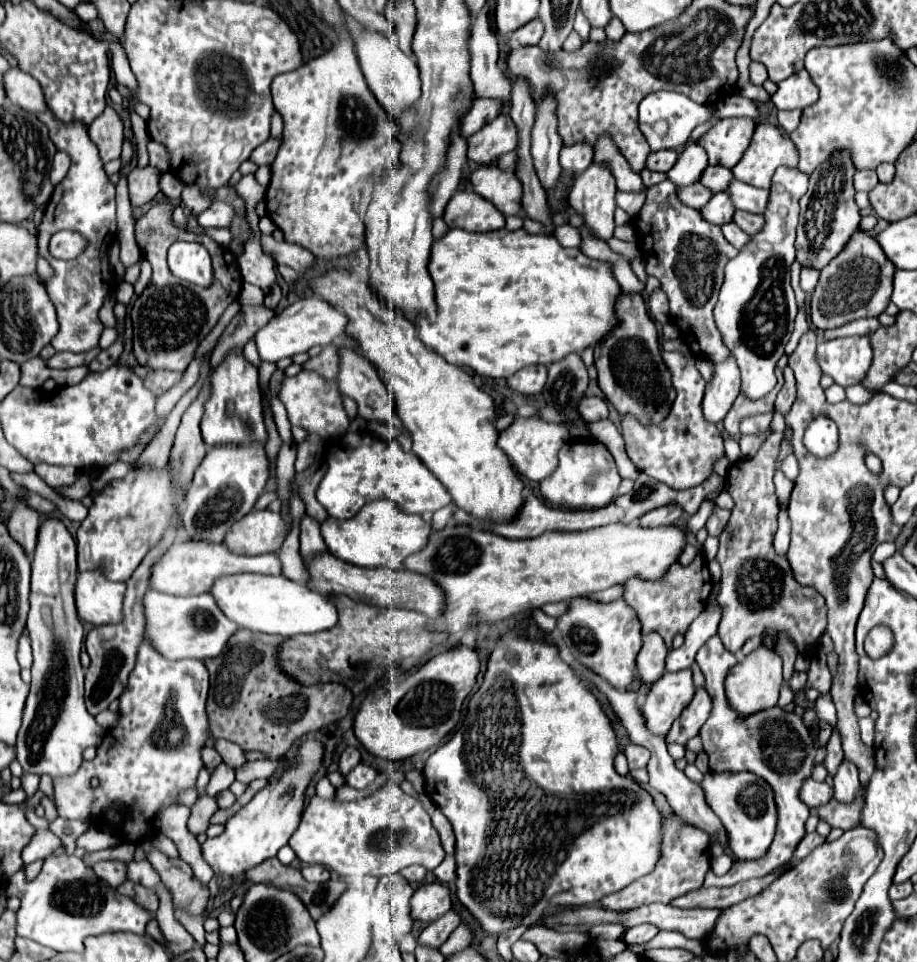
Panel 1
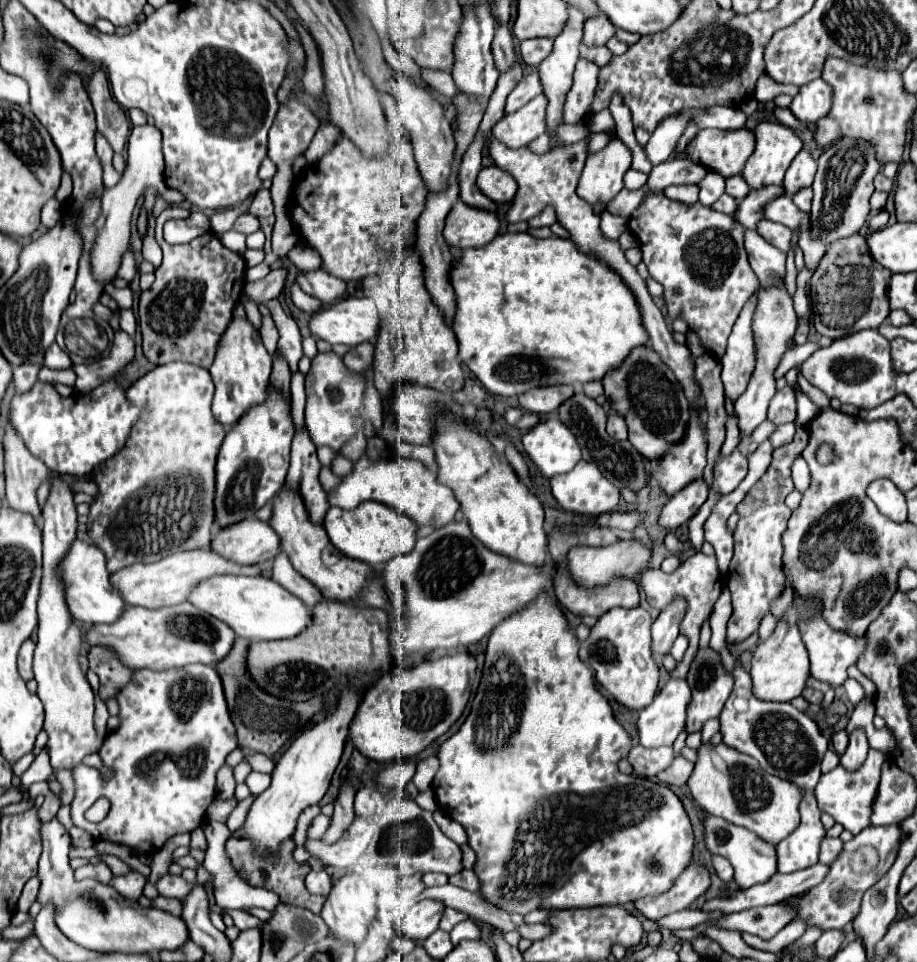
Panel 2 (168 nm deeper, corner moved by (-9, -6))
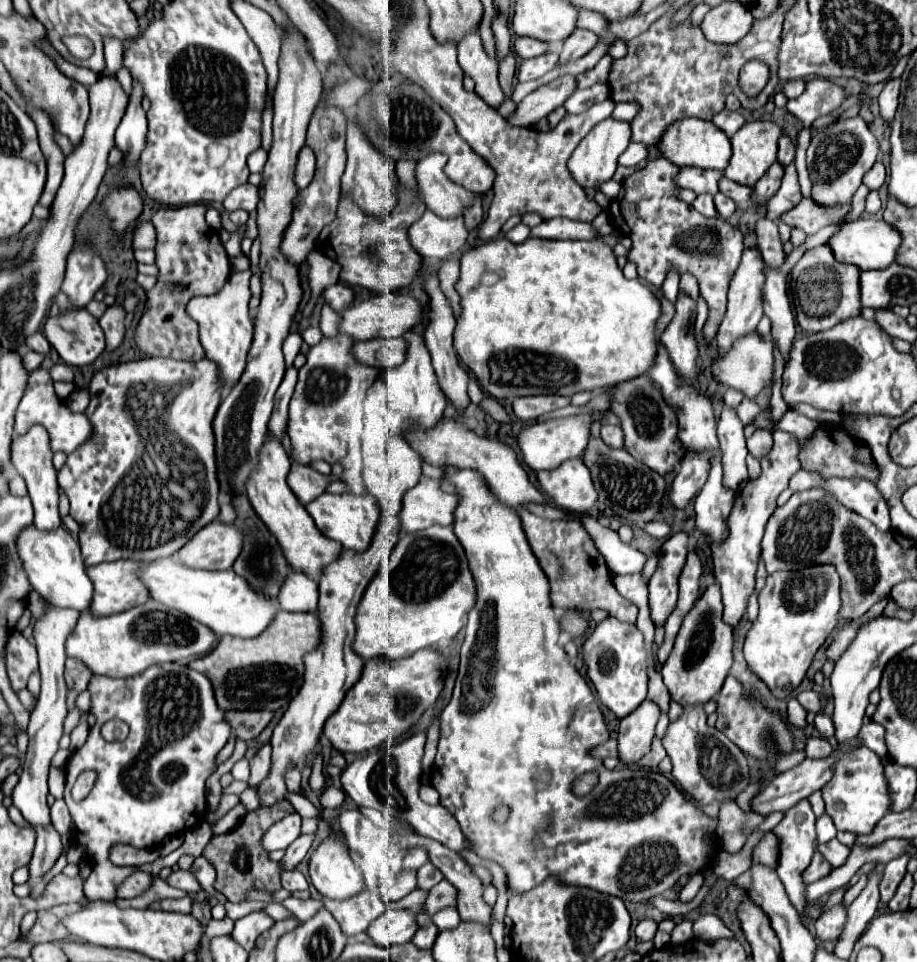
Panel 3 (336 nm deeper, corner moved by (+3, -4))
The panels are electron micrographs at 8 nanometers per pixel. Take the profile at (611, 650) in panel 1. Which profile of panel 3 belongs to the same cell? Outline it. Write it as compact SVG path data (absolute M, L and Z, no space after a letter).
M606 617L600 621L592 633L582 643L582 661L588 667L588 679L592 681L598 699L606 705L618 719L632 713L648 693L648 661L642 631L632 625L624 623L616 617Z

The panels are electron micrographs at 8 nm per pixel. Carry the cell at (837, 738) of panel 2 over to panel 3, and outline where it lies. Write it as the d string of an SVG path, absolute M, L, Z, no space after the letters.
M818 713L814 719L814 727L820 733L820 737L830 739L834 735L834 727L832 727L832 719L826 713Z

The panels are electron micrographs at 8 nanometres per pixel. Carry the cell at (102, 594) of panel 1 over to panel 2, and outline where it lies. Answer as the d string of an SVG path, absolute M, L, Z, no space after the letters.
M76 539L72 549L68 549L68 557L64 557L64 565L60 567L60 577L64 577L64 599L68 601L68 611L76 621L82 623L114 623L124 611L124 601L120 593L110 585L110 571L106 569L106 557L86 541Z

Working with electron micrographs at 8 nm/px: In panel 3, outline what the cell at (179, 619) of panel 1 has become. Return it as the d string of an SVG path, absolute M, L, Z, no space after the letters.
M148 599L148 603L122 613L104 617L94 617L90 613L80 615L74 631L66 639L66 653L68 657L84 661L94 675L132 677L146 671L150 665L202 657L212 651L214 641L216 635L210 627L184 615L178 609Z

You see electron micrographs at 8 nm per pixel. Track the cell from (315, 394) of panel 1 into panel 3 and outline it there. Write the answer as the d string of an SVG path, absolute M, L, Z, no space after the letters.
M336 335L332 339L322 337L318 345L310 347L306 365L298 371L288 423L288 437L294 449L292 455L298 463L308 465L314 459L324 459L334 465L348 451L348 429L360 429L358 423L364 415L362 401L368 387L376 381L376 375L380 375L380 369L358 365L350 355L352 343L354 339L344 339L344 335Z

